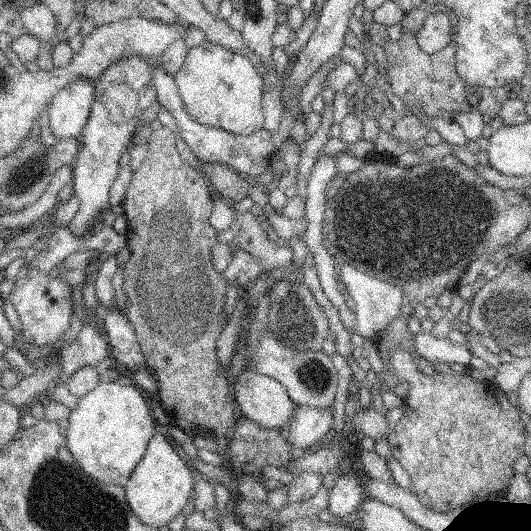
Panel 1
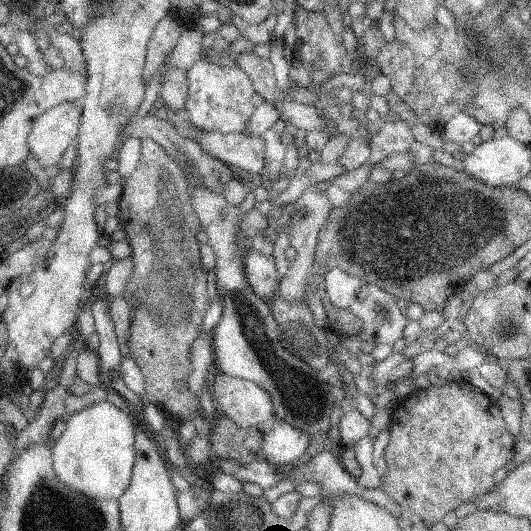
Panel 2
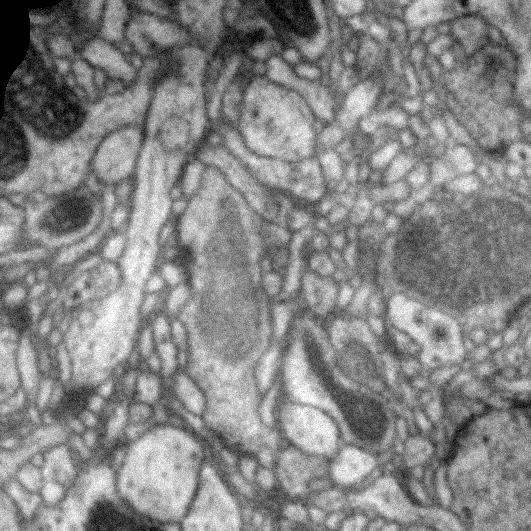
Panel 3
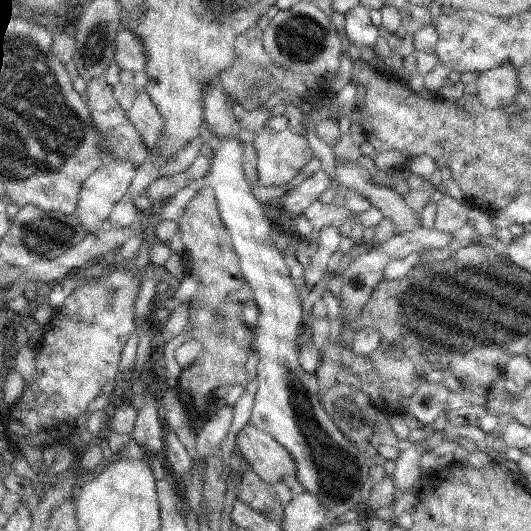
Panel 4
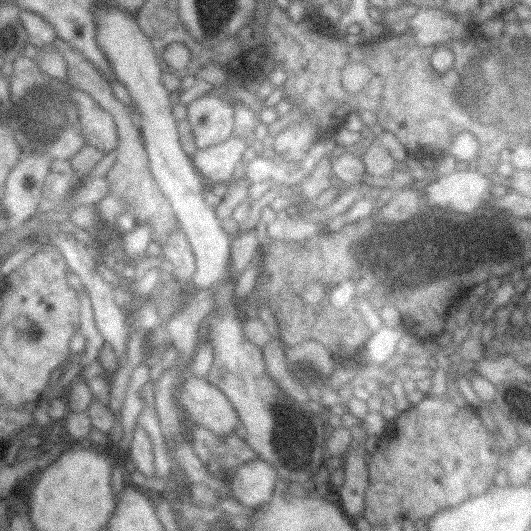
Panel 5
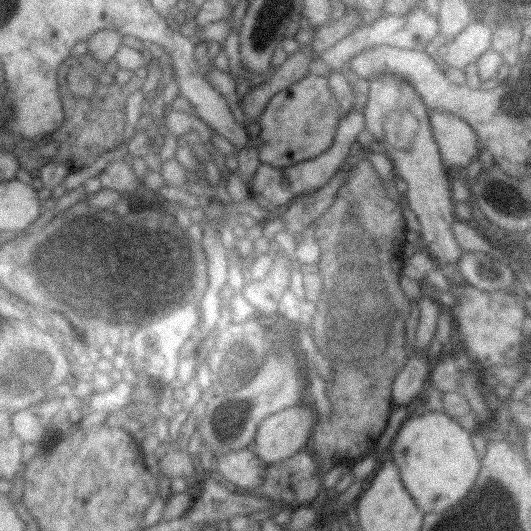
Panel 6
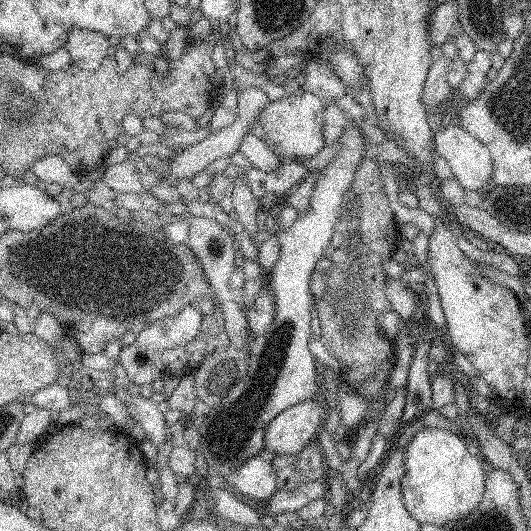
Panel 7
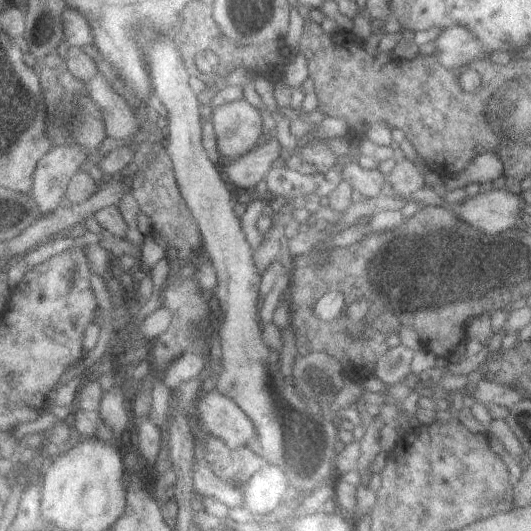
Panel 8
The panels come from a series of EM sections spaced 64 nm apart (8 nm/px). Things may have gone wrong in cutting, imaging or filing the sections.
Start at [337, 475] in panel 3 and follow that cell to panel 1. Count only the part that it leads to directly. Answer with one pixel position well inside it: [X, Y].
[308, 426]

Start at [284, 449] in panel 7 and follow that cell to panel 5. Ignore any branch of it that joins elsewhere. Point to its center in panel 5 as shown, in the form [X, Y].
[208, 406]

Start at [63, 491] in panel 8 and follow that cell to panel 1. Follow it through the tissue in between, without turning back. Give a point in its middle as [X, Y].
[111, 432]

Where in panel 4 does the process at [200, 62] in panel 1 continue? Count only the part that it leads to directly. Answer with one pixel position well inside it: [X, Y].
[281, 156]

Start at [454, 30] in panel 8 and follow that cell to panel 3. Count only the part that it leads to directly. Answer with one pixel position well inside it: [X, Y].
[470, 32]

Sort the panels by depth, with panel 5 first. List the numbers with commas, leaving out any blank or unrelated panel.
5, 8, 4, 7, 2, 3, 6, 1

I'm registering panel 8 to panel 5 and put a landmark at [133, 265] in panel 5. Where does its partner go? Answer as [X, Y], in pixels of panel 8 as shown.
[153, 269]

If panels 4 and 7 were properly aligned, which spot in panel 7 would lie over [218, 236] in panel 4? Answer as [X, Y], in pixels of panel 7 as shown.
[354, 207]

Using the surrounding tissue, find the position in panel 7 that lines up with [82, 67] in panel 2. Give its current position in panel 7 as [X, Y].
[430, 87]

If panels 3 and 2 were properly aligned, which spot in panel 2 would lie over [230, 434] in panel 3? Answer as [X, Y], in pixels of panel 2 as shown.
[167, 407]

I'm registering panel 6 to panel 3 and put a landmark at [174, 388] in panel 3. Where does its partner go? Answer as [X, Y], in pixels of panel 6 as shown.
[418, 382]

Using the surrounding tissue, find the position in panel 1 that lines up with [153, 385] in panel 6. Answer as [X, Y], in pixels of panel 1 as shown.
[386, 341]

